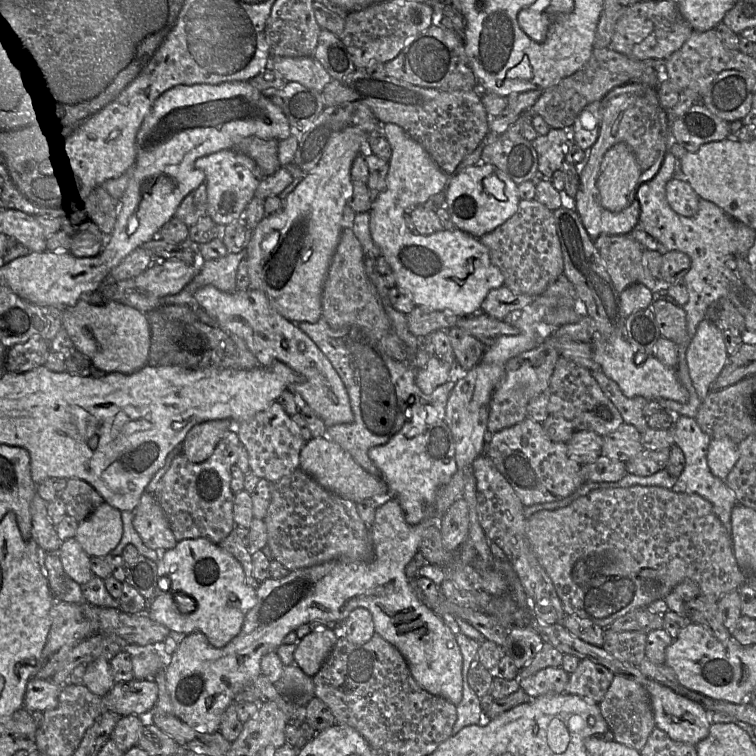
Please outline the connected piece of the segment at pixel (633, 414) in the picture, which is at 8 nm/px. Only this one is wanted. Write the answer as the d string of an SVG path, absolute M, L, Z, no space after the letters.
M602 370L592 371L592 376L599 384L606 397L620 412L624 423L635 426L643 434L649 428L644 408L649 400L642 396L626 397L619 386L608 378Z

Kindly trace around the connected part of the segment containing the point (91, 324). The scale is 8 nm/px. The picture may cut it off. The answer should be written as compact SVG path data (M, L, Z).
M98 290L90 294L89 301L78 301L76 305L64 308L62 328L67 331L74 348L103 372L132 373L148 364L151 330L147 313L108 301Z

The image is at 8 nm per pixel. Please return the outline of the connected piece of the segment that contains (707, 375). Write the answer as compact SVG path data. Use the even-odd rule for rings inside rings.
M709 319L702 320L686 351L689 376L701 400L711 392L728 358L723 330Z

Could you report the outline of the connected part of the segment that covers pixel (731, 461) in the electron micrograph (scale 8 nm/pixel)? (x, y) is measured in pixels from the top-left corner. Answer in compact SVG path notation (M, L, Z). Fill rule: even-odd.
M727 437L712 438L707 463L716 477L725 480L738 460L738 444Z

